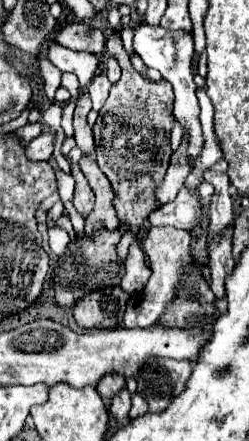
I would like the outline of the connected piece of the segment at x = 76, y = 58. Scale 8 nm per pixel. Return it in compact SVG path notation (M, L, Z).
M50 45L48 49L48 59L60 69L60 71L70 71L80 79L80 87L84 89L90 79L96 75L98 69L98 57L84 53L84 51L72 51L62 45Z

